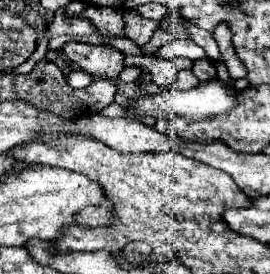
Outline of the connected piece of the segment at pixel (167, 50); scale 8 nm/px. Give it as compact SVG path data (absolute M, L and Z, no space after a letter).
M171 40L167 46L161 48L161 52L157 52L161 58L177 58L177 56L187 56L191 60L199 60L199 58L207 58L203 48L197 46L193 40Z

